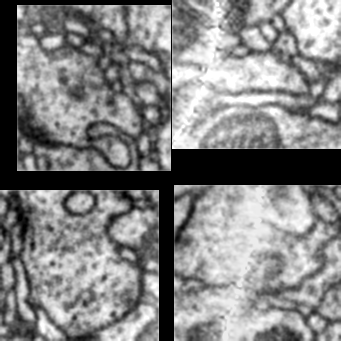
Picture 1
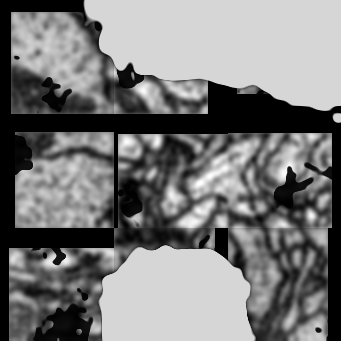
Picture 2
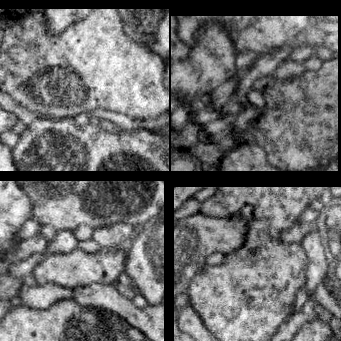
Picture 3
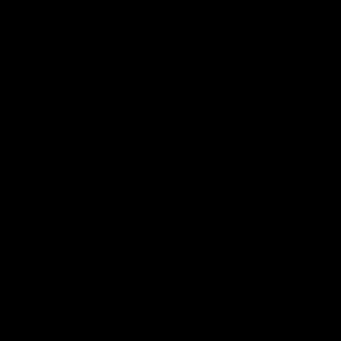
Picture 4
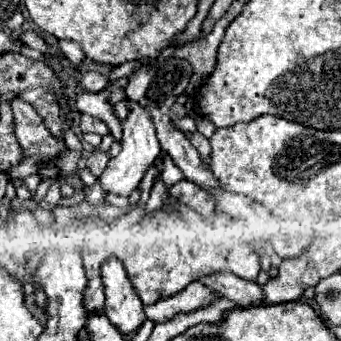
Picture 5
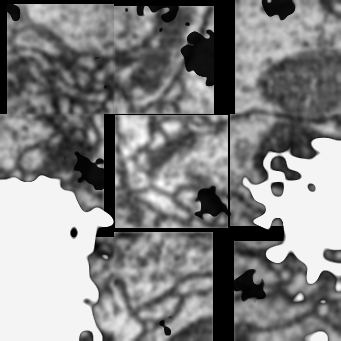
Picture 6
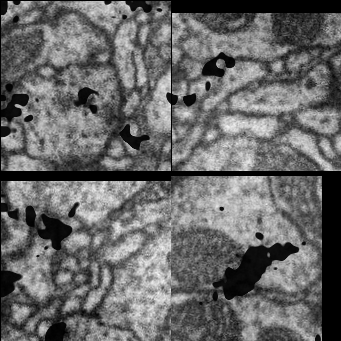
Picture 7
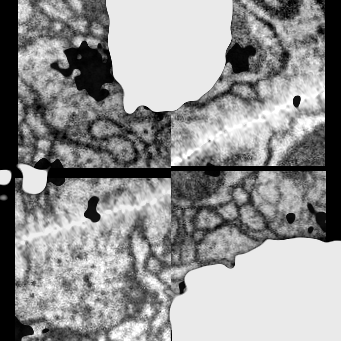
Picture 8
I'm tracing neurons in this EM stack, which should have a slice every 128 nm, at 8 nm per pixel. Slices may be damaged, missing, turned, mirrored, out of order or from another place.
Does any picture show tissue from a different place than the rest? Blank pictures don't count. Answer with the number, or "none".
none

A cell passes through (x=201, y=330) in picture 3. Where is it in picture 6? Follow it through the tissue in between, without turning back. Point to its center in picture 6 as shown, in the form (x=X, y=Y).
(x=159, y=311)

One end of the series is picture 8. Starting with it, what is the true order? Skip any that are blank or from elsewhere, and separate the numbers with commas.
8, 1, 3, 7, 6, 5, 2

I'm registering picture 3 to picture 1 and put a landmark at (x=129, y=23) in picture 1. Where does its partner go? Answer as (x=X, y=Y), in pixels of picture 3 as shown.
(x=227, y=43)

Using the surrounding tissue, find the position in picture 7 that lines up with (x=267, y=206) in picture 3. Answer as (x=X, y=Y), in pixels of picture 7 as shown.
(x=94, y=20)

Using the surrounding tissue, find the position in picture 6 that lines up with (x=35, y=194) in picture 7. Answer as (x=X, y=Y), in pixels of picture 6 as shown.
(x=122, y=20)

